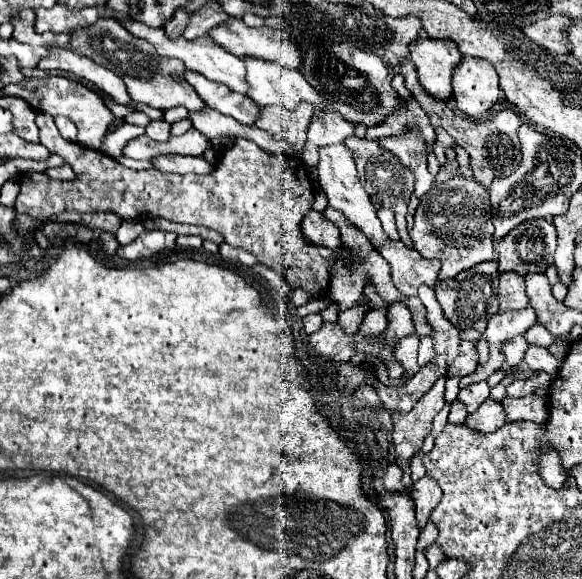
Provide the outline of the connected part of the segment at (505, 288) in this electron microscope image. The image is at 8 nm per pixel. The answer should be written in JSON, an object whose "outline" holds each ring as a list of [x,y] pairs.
{"outline":[[[502,273],[500,275],[500,311],[506,309],[524,309],[528,305],[524,293],[524,277],[518,273]]]}

